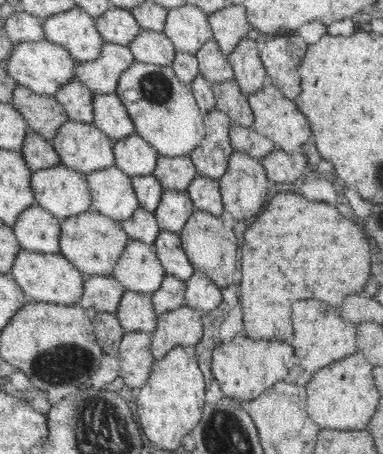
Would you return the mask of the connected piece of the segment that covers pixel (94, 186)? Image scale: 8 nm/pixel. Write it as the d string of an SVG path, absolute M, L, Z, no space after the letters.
M118 166L86 173L84 176L92 194L91 211L120 222L130 219L139 209L132 180Z

